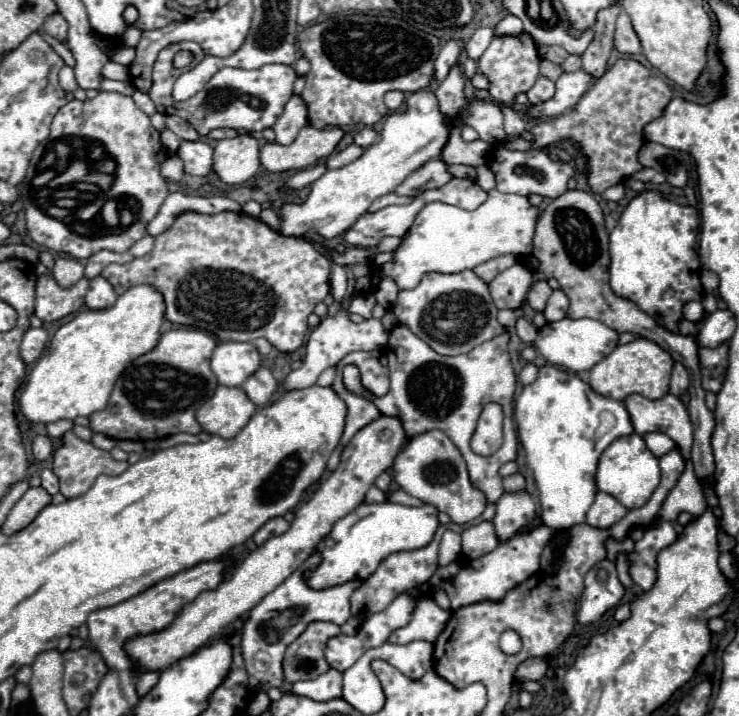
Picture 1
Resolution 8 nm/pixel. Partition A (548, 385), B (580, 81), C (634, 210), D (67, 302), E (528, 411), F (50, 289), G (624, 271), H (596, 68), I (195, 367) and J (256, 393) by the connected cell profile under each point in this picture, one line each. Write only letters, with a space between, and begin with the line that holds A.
A E
B
C G
D F
H
I
J

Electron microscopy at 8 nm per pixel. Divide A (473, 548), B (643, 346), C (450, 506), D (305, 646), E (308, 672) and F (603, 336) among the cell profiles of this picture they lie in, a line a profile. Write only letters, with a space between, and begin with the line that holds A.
A
B
C
D E
F

